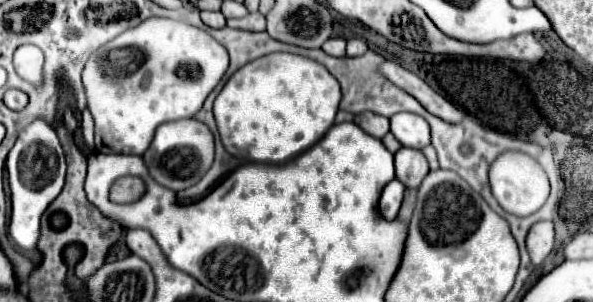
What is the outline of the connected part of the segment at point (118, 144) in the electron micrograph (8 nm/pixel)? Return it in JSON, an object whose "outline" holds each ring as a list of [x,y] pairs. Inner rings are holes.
{"outline":[[[151,17],[101,45],[83,67],[87,109],[95,121],[95,149],[141,155],[161,123],[193,117],[229,67],[229,53],[207,31],[183,21]]]}

